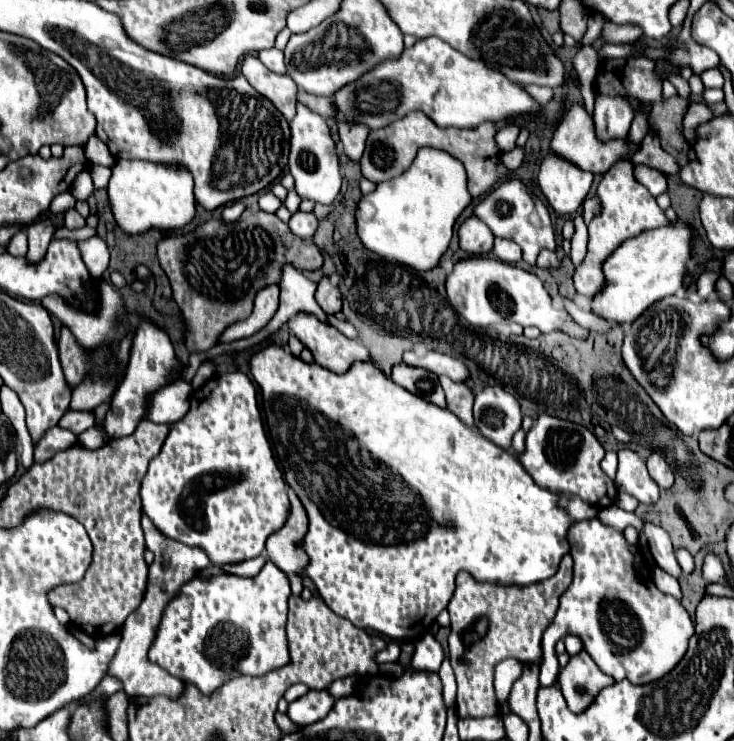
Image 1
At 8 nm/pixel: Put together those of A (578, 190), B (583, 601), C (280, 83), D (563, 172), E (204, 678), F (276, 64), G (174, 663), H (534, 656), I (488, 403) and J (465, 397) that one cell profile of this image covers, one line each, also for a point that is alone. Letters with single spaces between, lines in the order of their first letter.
A D
B
C
E G
F
H
I
J

